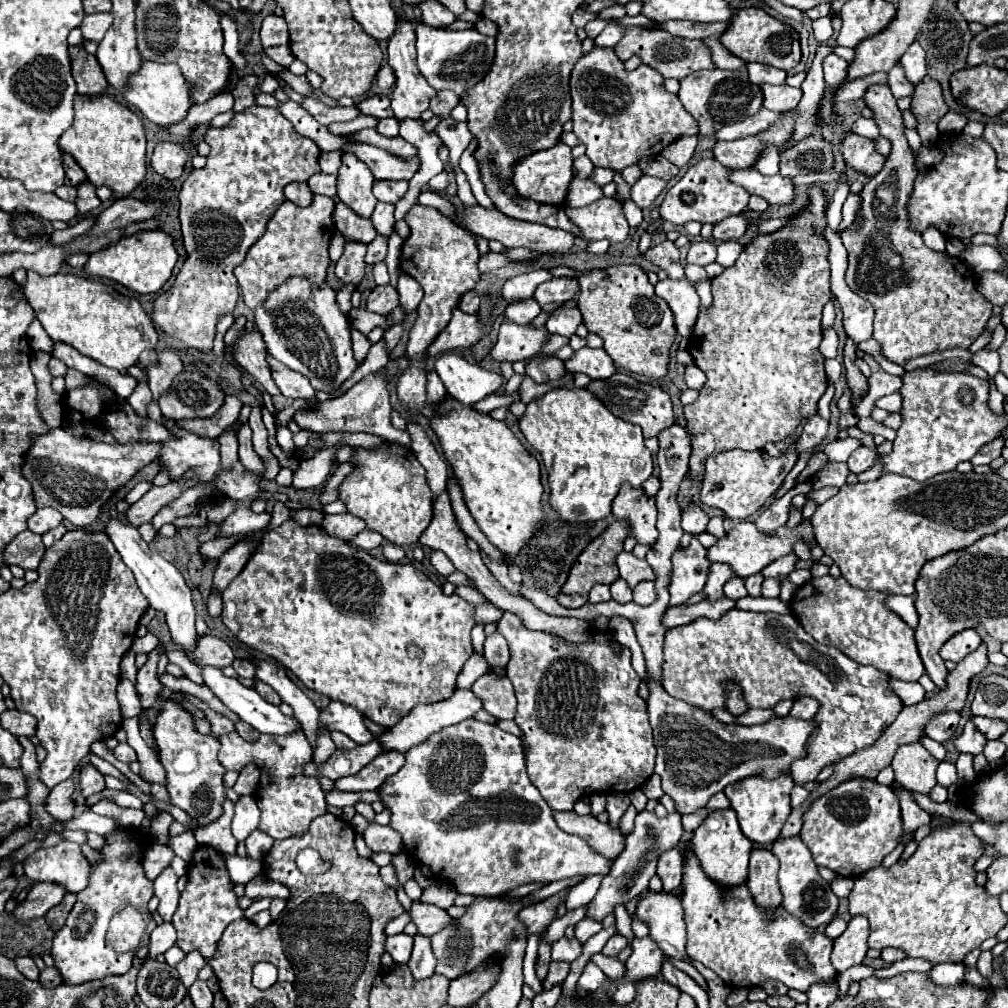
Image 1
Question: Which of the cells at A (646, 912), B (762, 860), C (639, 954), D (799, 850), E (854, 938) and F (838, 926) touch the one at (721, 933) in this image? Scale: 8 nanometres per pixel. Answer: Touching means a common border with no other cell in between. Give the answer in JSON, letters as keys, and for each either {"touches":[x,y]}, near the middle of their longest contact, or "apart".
{"A":{"touches":[685,927]},"B":{"touches":[759,906]},"C":"apart","D":{"touches":[797,918]},"E":{"touches":[830,958]},"F":{"touches":[828,936]}}

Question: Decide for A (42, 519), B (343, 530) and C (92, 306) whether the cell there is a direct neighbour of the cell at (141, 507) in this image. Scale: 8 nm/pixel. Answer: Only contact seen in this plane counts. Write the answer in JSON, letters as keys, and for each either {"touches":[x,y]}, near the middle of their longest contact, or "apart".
{"A":"apart","B":"apart","C":"apart"}

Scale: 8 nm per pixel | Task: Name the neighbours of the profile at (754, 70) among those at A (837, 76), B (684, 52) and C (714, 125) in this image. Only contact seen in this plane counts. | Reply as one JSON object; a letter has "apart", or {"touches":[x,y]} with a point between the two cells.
{"A":"apart","B":"apart","C":{"touches":[749,78]}}

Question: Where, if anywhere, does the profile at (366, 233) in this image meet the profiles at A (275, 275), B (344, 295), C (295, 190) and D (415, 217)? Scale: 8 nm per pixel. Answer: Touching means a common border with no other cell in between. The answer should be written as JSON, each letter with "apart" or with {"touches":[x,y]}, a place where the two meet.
{"A":{"touches":[332,213]},"B":"apart","C":"apart","D":"apart"}

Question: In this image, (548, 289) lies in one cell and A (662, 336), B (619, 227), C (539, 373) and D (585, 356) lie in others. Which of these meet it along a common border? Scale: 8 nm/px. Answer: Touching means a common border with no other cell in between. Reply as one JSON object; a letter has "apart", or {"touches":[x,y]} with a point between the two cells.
{"A":{"touches":[577,285]},"B":"apart","C":"apart","D":"apart"}

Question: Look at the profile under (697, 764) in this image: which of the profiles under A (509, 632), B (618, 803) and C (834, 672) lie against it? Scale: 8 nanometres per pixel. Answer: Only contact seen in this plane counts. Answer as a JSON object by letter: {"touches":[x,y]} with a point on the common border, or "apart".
{"A":{"touches":[652,736]},"B":"apart","C":{"touches":[682,699]}}

